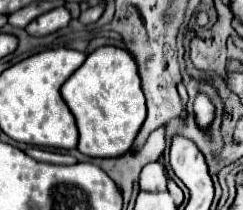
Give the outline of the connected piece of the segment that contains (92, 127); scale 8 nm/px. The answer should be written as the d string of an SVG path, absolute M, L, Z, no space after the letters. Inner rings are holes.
M102 46L102 48L96 48L92 54L88 54L88 58L74 72L74 76L70 76L64 82L62 98L68 104L70 112L76 118L76 124L78 124L78 132L80 132L78 150L92 158L116 158L116 156L126 154L132 148L142 122L146 120L146 98L144 98L144 92L140 86L138 66L136 66L136 60L132 58L132 54L124 48Z

